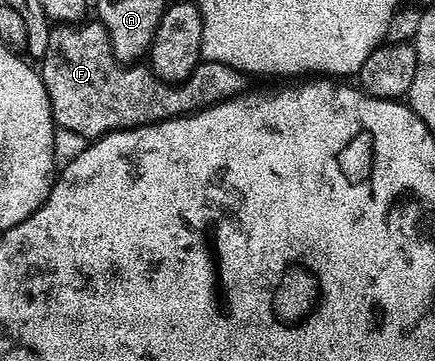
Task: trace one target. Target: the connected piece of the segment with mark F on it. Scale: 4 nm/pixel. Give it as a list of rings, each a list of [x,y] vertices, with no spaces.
[[[96,18],[50,27],[47,50],[39,61],[41,81],[51,102],[53,123],[92,142],[98,136],[201,112],[246,91],[246,73],[223,62],[202,59],[182,84],[168,84],[141,62],[123,66],[111,50],[107,30]]]

